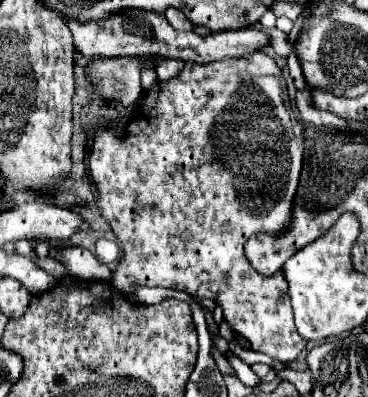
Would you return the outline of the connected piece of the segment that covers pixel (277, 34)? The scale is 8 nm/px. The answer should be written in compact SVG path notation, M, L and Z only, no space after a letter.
M256 22L256 24L248 24L248 26L244 26L244 28L258 28L260 32L264 32L264 34L268 34L268 36L272 36L272 48L274 48L276 56L282 56L282 58L286 58L286 56L290 54L288 34L280 32L278 28L266 28L266 26L262 26L260 22Z

